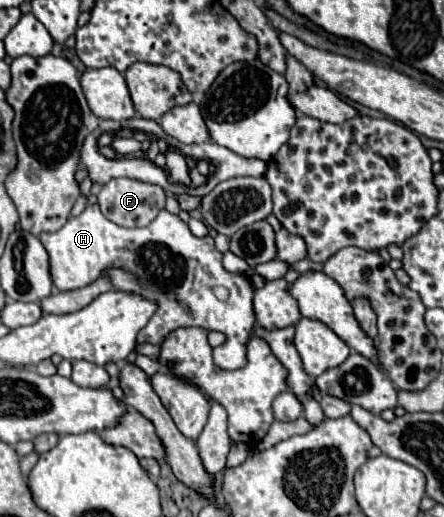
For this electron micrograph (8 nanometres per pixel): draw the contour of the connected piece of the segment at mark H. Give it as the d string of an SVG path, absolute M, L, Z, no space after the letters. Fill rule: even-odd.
M88 204L80 216L72 216L58 232L44 232L40 234L40 242L44 244L48 256L50 256L50 276L58 290L76 290L90 282L94 282L100 274L108 274L114 280L114 288L142 294L144 298L156 300L158 310L150 318L150 322L140 330L138 342L140 344L160 344L172 330L176 328L188 328L188 326L200 326L204 330L218 330L226 336L226 341L213 349L213 360L216 366L224 370L238 370L246 366L246 344L252 338L254 330L254 308L252 308L252 296L254 288L250 278L226 272L222 266L222 252L216 250L212 236L196 238L188 224L182 222L176 214L170 214L168 210L162 210L148 226L144 228L124 228L114 222L110 222L98 208L98 204ZM223 287L228 296L214 296L214 288Z

